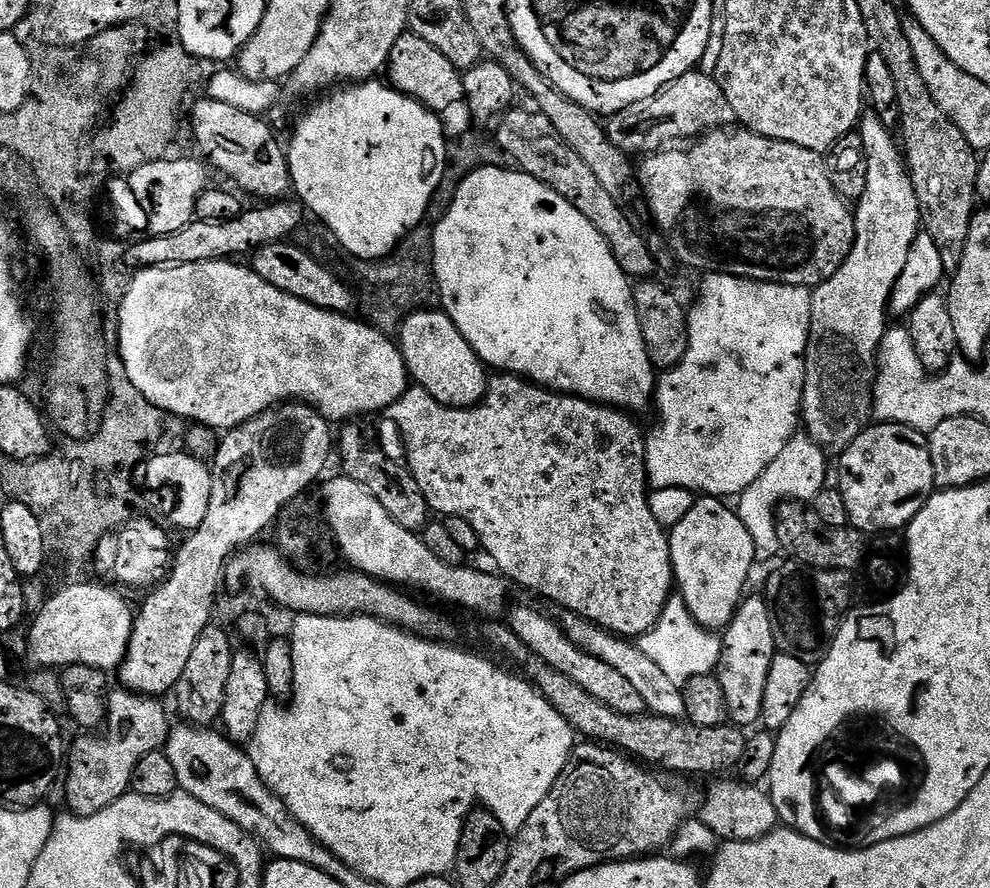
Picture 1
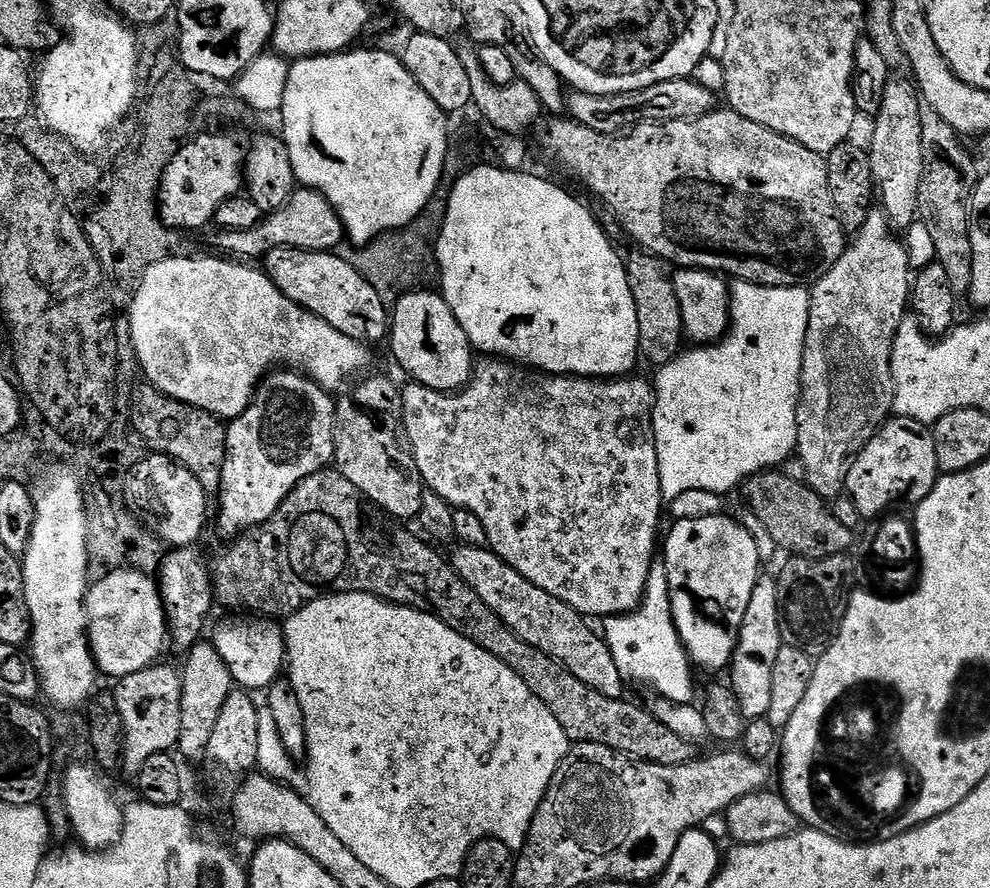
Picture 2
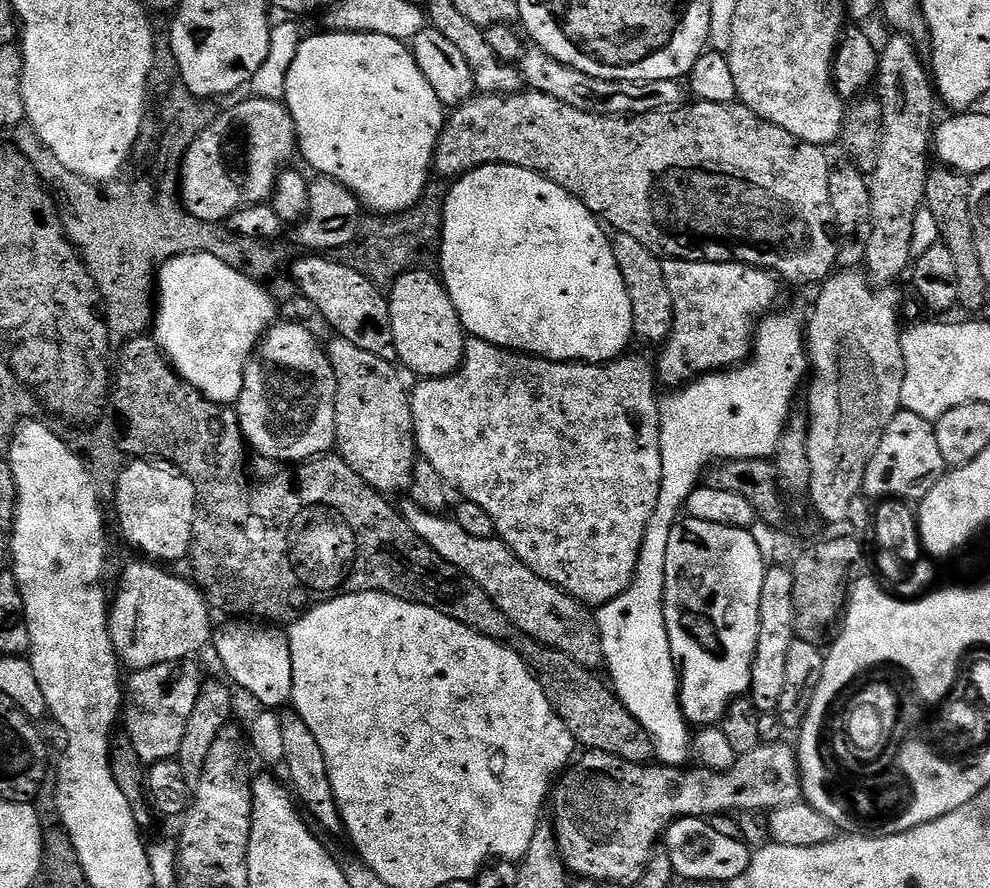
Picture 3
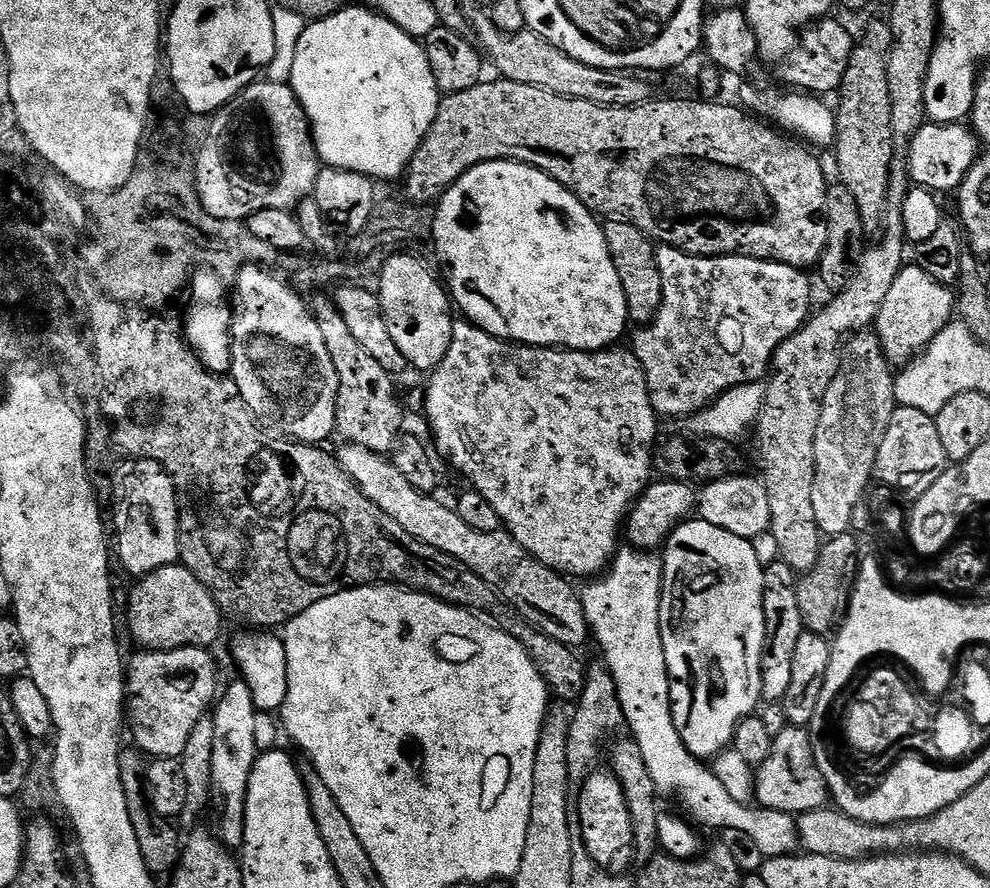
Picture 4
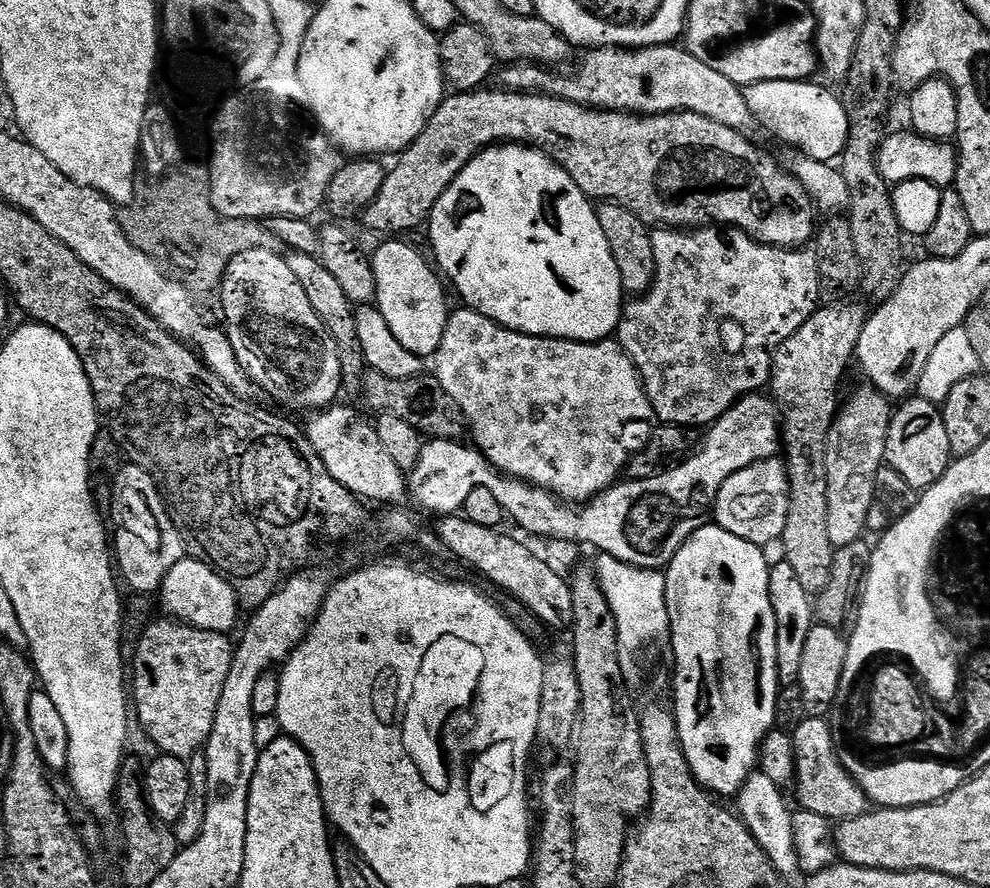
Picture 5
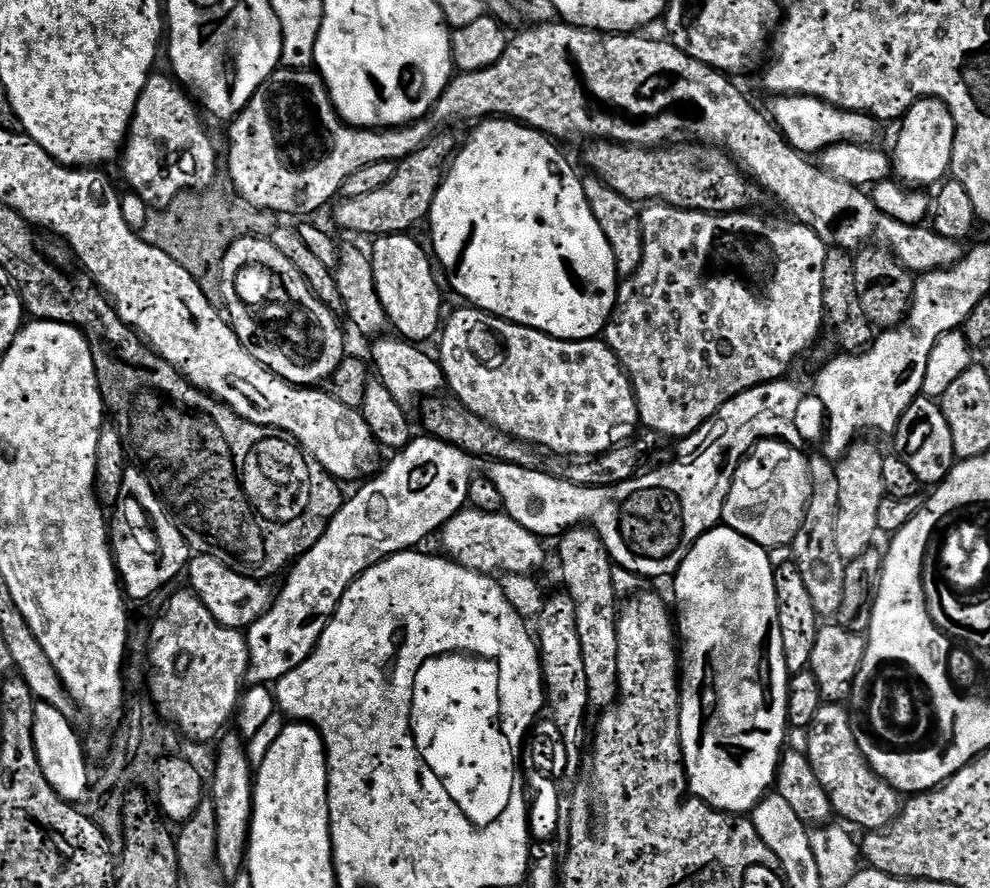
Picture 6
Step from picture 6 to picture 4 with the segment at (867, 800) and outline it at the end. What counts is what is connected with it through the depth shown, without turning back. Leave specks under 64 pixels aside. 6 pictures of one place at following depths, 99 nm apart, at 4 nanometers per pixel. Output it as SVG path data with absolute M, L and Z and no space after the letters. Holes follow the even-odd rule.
M789 725L773 737L769 758L755 771L754 798L761 807L795 816L827 805L828 782L814 758L811 733L807 729Z

